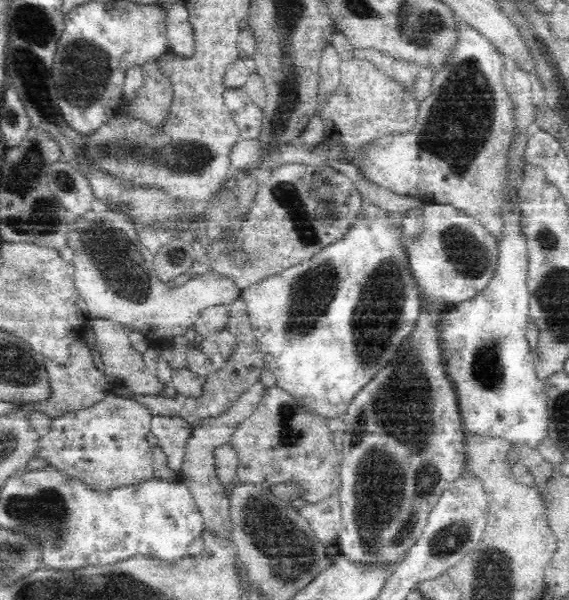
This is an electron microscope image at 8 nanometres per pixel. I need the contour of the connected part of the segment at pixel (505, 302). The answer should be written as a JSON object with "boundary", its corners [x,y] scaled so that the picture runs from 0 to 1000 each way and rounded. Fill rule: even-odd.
{"boundary":[[[898,363],[893,365],[886,402],[884,405],[875,407],[875,413],[879,415],[879,433],[872,458],[866,460],[865,470],[852,482],[847,482],[838,488],[838,493],[831,495],[831,498],[800,505],[803,515],[796,515],[796,522],[789,527],[786,542],[782,542],[780,593],[789,608],[789,630],[796,632],[796,637],[800,637],[801,642],[808,687],[812,688],[819,718],[830,715],[830,718],[837,718],[842,723],[886,730],[900,742],[910,740],[926,747],[944,747],[958,732],[965,730],[963,652],[958,645],[956,632],[947,630],[947,625],[944,625],[944,605],[940,603],[938,588],[935,587],[933,575],[930,573],[924,558],[928,548],[926,533],[930,533],[930,490],[924,480],[926,443],[923,442],[923,403],[919,403],[919,393],[916,393],[914,373],[910,368],[909,375],[902,377]]]}

